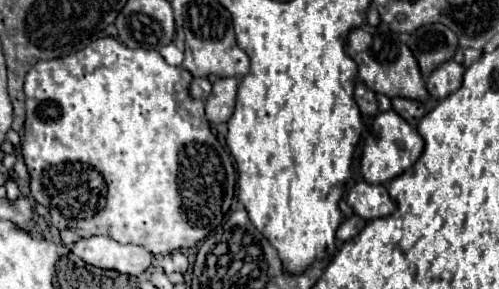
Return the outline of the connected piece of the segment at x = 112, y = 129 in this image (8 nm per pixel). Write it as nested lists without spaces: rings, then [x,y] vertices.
[[[114,37],[94,39],[84,51],[50,61],[38,61],[26,75],[24,91],[26,91],[26,123],[24,123],[24,139],[22,139],[22,159],[30,171],[30,191],[36,203],[44,205],[50,213],[60,213],[60,223],[54,217],[54,227],[68,227],[78,231],[80,237],[106,235],[116,239],[118,243],[136,243],[146,247],[152,255],[166,255],[178,249],[194,247],[202,241],[228,213],[234,197],[236,185],[236,169],[228,151],[220,145],[220,141],[212,135],[206,117],[204,117],[204,101],[194,99],[188,91],[192,75],[184,67],[168,65],[158,51],[130,49]]]

